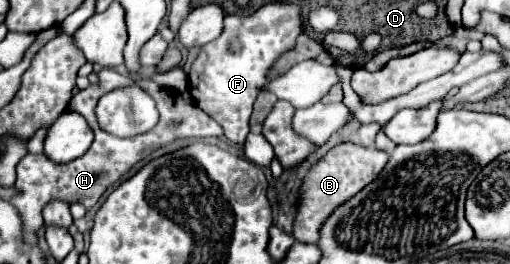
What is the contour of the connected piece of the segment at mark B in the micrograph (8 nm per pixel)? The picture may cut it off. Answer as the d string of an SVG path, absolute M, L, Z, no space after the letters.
M342 143L330 149L326 157L320 159L304 179L300 193L300 209L294 223L294 239L300 243L316 243L320 239L320 229L324 225L322 221L326 221L336 207L346 203L368 183L372 183L384 169L388 159L390 155L386 151L380 151L376 147L362 147L356 143Z

